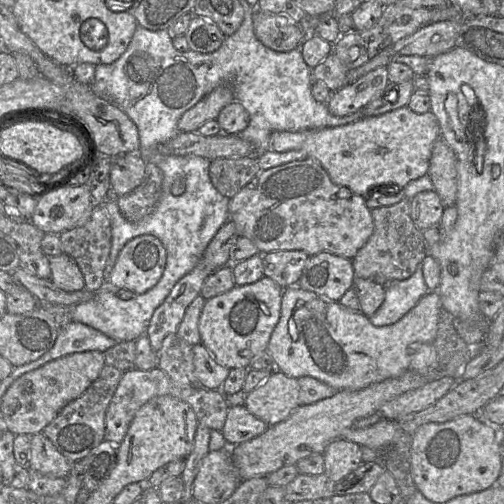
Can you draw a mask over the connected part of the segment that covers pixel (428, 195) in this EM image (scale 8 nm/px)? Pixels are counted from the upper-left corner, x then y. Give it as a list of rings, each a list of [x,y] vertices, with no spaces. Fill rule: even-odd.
[[[434,190],[419,192],[410,199],[410,216],[421,231],[438,226],[444,209]]]

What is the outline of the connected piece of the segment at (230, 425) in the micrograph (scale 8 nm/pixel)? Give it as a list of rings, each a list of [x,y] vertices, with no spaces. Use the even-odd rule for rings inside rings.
[[[244,405],[230,406],[221,431],[229,446],[235,446],[261,435],[268,425],[251,414]]]

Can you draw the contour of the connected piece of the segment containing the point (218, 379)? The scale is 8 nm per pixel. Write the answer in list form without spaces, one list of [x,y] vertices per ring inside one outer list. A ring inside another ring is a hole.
[[[201,343],[192,346],[192,350],[195,376],[200,387],[207,390],[221,389],[230,370],[219,365]]]

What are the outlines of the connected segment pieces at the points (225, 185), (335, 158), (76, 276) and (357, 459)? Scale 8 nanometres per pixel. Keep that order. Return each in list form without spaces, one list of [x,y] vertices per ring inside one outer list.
[[[256,157],[216,159],[210,162],[209,177],[215,189],[231,199],[261,171]]]
[[[404,106],[379,116],[363,117],[338,127],[301,132],[275,131],[270,135],[269,147],[277,153],[304,150],[309,157],[321,164],[334,184],[344,186],[356,195],[366,196],[376,187],[394,185],[399,190],[403,189],[410,181],[428,174],[432,148],[439,137],[439,123],[431,111],[417,114],[408,106]]]
[[[67,254],[48,257],[51,269],[50,280],[66,292],[84,289],[84,278],[76,262]]]
[[[344,438],[332,441],[323,452],[324,474],[334,483],[340,482],[362,463],[362,449]]]

